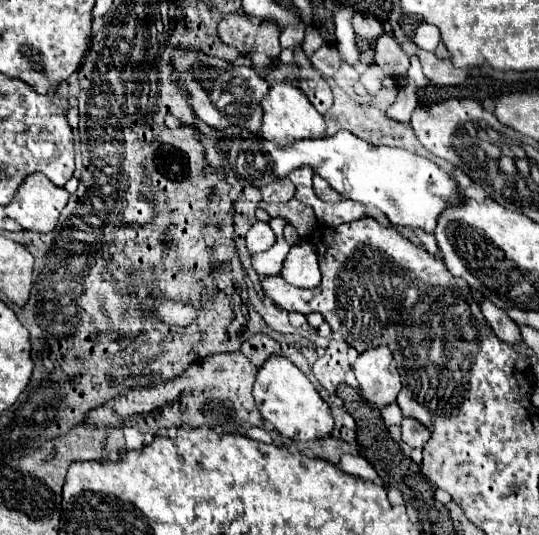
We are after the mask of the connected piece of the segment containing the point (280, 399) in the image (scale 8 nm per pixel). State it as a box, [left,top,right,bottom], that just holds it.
[253,356,333,440]

